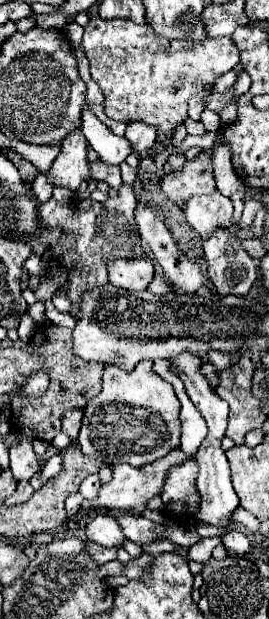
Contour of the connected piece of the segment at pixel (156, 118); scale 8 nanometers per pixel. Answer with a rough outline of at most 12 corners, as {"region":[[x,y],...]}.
{"region":[[90,17],[82,47],[106,115],[168,133],[234,69],[230,37],[164,41]]}

